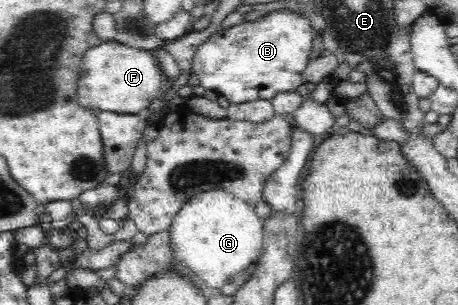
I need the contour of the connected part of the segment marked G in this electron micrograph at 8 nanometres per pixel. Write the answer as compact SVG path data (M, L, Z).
M215 188L214 190L199 191L186 200L184 206L174 217L169 228L172 247L176 257L186 266L186 271L194 271L208 287L220 289L229 284L236 274L256 265L258 256L263 250L263 220L255 208L246 201L238 199L229 191Z

